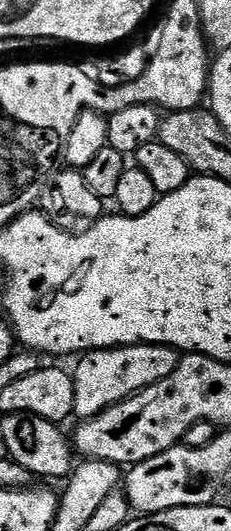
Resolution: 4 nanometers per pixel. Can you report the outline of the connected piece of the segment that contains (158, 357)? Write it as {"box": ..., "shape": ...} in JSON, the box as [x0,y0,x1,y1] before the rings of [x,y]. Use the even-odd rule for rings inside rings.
{"box":[72,344,179,421],"shape":[[[129,344],[127,348],[102,348],[98,352],[85,353],[77,361],[79,364],[72,368],[74,416],[79,421],[90,420],[113,404],[124,402],[148,386],[168,378],[172,370],[176,370],[179,359],[177,348],[163,344]]]}

